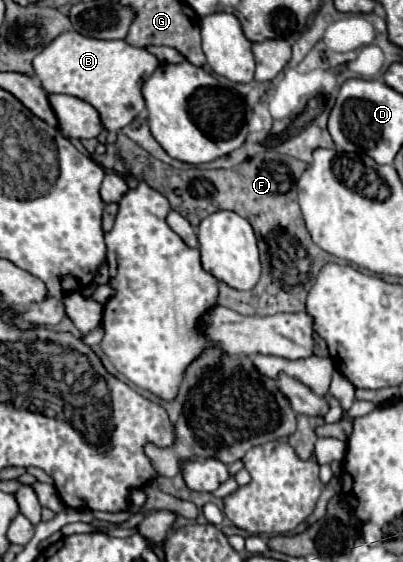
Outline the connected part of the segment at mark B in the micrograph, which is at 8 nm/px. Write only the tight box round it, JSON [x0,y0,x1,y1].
[33,30,157,134]

